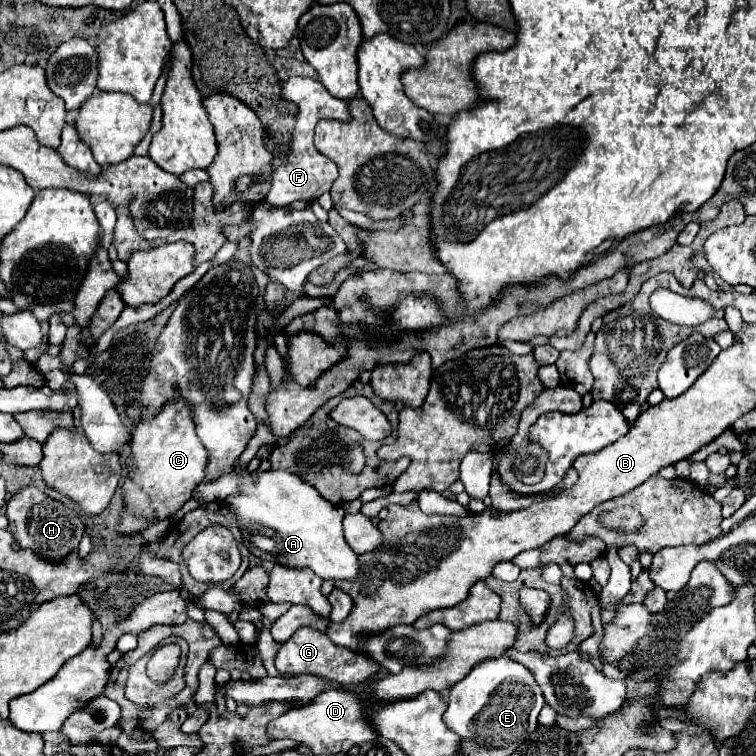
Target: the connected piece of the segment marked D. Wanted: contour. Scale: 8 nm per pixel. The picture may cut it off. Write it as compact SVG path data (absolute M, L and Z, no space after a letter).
M329 689L323 691L317 699L313 699L313 703L301 709L287 711L285 715L273 719L269 723L269 735L273 739L297 739L299 743L307 745L313 751L313 755L337 755L347 753L353 745L373 741L377 737L377 731L373 731L373 727L365 723L365 715L361 715L361 703L357 703L357 695L349 695L349 691Z

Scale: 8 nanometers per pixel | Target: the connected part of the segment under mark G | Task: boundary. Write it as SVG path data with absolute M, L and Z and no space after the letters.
M301 627L285 645L281 645L277 657L275 657L275 667L281 673L291 673L291 675L321 675L321 679L329 679L329 683L365 683L371 679L381 667L379 663L371 661L369 655L357 653L349 647L335 645L327 635L311 629L311 627Z

